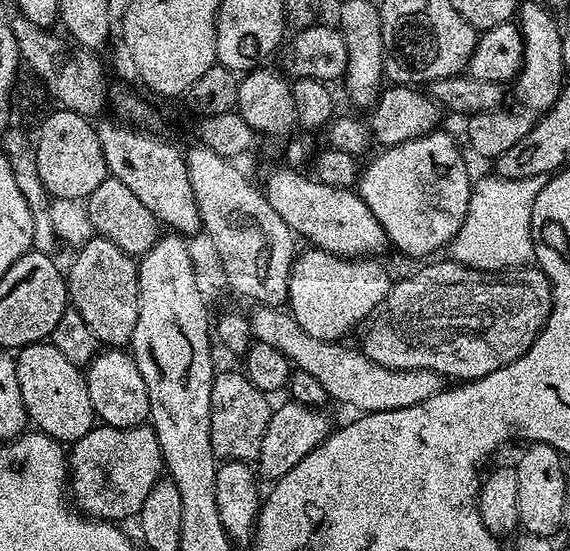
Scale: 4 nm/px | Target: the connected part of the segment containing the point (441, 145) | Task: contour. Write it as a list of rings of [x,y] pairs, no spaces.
[[[435,130],[424,134],[420,138],[412,138],[408,142],[403,144],[392,144],[381,149],[382,152],[370,165],[361,169],[358,177],[358,183],[356,185],[356,191],[362,200],[368,206],[368,210],[372,210],[372,214],[376,214],[376,222],[380,222],[380,226],[386,232],[386,239],[391,245],[394,244],[403,252],[406,256],[426,256],[422,258],[430,258],[435,255],[433,254],[437,248],[445,249],[449,245],[450,241],[453,240],[455,234],[460,230],[460,226],[464,218],[466,217],[466,210],[468,208],[468,202],[470,201],[470,194],[472,191],[472,175],[466,169],[466,160],[462,157],[462,152],[458,149],[458,144],[449,136],[448,133],[442,132],[443,130]]]

